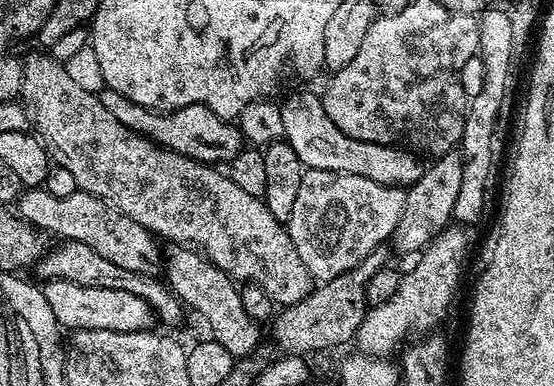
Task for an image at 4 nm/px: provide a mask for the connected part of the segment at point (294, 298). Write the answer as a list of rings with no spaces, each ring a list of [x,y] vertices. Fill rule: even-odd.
[[[38,52],[24,56],[20,96],[50,160],[56,166],[69,170],[78,190],[99,197],[119,213],[131,217],[131,221],[139,221],[139,225],[152,231],[154,236],[162,240],[170,239],[170,244],[192,245],[230,279],[261,287],[278,308],[304,304],[315,286],[315,280],[299,261],[299,253],[295,253],[291,245],[288,230],[270,213],[263,198],[243,193],[243,189],[239,189],[228,174],[221,172],[220,175],[216,166],[177,155],[156,145],[150,138],[129,131],[111,117],[94,92],[84,90],[67,75],[62,62],[55,60],[48,52]]]

